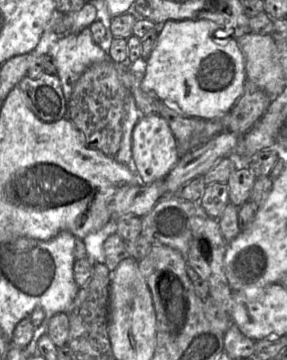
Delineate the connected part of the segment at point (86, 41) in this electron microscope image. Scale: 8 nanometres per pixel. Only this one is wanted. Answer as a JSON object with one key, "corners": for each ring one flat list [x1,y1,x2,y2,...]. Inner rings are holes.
{"corners":[[90,28,64,34,49,47,48,54,54,59,67,102,76,82,87,68,109,58,106,47,94,42]]}

